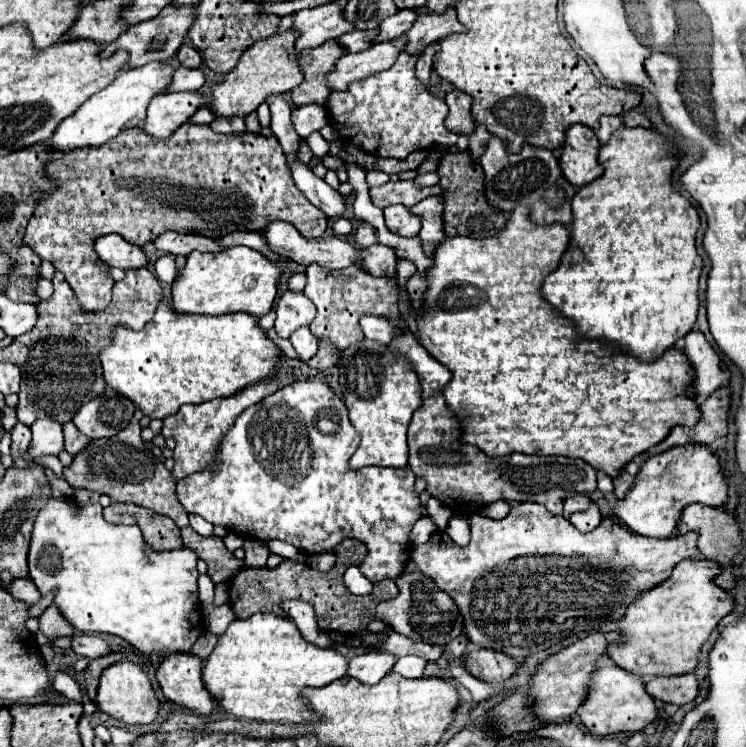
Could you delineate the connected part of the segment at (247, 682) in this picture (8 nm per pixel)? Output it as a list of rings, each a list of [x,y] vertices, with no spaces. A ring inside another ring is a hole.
[[[255,613],[249,619],[235,619],[223,635],[219,635],[215,649],[209,659],[203,661],[203,683],[215,703],[225,709],[229,715],[239,719],[255,721],[285,721],[285,719],[303,719],[305,705],[299,699],[303,687],[323,687],[345,675],[347,659],[335,649],[321,649],[311,643],[305,643],[299,629],[291,619],[275,617],[269,613]]]

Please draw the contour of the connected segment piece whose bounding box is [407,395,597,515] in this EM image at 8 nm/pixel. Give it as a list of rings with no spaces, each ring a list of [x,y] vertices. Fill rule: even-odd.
[[[433,395],[413,413],[409,425],[409,469],[415,477],[427,481],[427,493],[439,499],[455,515],[473,515],[493,501],[533,501],[545,505],[553,515],[563,515],[563,501],[577,493],[591,493],[597,489],[595,469],[581,459],[569,457],[537,457],[511,453],[505,457],[487,457],[477,447],[453,437],[459,435],[455,417],[445,411],[445,399]]]

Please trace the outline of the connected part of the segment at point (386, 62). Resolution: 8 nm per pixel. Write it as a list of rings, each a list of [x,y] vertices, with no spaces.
[[[395,39],[395,41],[373,43],[373,45],[371,45],[369,49],[365,49],[365,51],[343,55],[343,57],[337,61],[337,67],[335,67],[333,71],[329,71],[327,77],[325,77],[329,89],[331,89],[331,91],[345,91],[353,81],[363,81],[363,79],[367,79],[367,77],[371,77],[371,75],[375,75],[375,73],[379,73],[379,71],[389,69],[389,67],[395,63],[397,55],[399,55],[399,53],[397,53],[397,43],[401,43],[401,41]]]

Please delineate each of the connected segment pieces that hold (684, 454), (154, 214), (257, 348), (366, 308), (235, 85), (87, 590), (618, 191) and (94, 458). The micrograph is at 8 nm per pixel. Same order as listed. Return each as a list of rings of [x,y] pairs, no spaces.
[[[683,445],[647,459],[641,465],[639,473],[635,475],[635,481],[625,493],[625,497],[615,501],[611,513],[631,533],[643,537],[667,539],[673,537],[683,507],[691,503],[719,507],[725,501],[727,501],[727,485],[713,451],[709,447]]]
[[[183,123],[173,135],[153,139],[135,127],[119,133],[99,147],[83,147],[49,161],[45,167],[45,177],[51,179],[55,187],[41,193],[23,241],[41,259],[51,261],[55,269],[65,275],[65,281],[71,285],[79,307],[91,313],[109,305],[111,287],[115,283],[105,275],[107,265],[101,263],[93,251],[93,243],[101,235],[117,233],[135,245],[153,241],[165,231],[193,233],[215,239],[231,231],[261,231],[261,227],[273,219],[293,223],[305,237],[323,235],[327,229],[325,213],[313,207],[309,199],[297,191],[289,175],[289,167],[285,167],[285,155],[275,135],[221,135],[213,133],[209,125]]]
[[[159,301],[155,317],[141,331],[117,325],[99,359],[105,383],[113,391],[131,399],[147,417],[163,419],[185,403],[203,403],[241,391],[245,383],[269,375],[279,355],[281,351],[267,339],[253,315],[181,315],[171,303]]]
[[[317,263],[309,265],[307,271],[307,285],[303,293],[313,301],[317,307],[317,317],[309,325],[311,333],[323,341],[331,341],[339,353],[343,353],[347,347],[363,339],[359,319],[363,315],[377,315],[385,317],[389,321],[399,321],[399,289],[397,289],[397,279],[395,277],[371,277],[369,273],[361,269],[327,269]]]
[[[293,31],[273,35],[271,39],[257,41],[245,51],[233,71],[229,71],[223,81],[211,85],[209,109],[215,117],[247,117],[253,113],[269,95],[291,91],[303,81],[297,67],[297,55],[293,53]]]
[[[51,497],[45,503],[45,507],[37,513],[37,519],[35,519],[35,525],[33,525],[31,545],[29,545],[29,577],[33,579],[33,583],[37,585],[37,589],[39,589],[41,595],[53,593],[53,603],[57,605],[57,609],[61,611],[61,615],[73,625],[75,631],[119,635],[119,637],[123,637],[125,641],[129,641],[135,649],[139,649],[147,657],[157,655],[159,659],[163,659],[165,655],[171,655],[171,653],[187,653],[189,647],[195,643],[195,639],[203,631],[197,605],[191,599],[193,585],[197,585],[197,555],[191,549],[187,549],[187,547],[173,549],[173,551],[163,551],[163,553],[151,551],[151,549],[147,549],[147,545],[143,541],[143,535],[141,535],[141,531],[135,525],[129,525],[129,527],[127,525],[111,525],[111,523],[107,523],[103,519],[101,511],[103,511],[103,507],[99,503],[79,505],[75,499],[55,499],[55,497]]]
[[[617,129],[611,133],[611,139],[607,143],[601,145],[599,149],[599,163],[605,167],[603,177],[599,177],[597,181],[581,187],[575,197],[573,197],[573,225],[569,229],[569,245],[557,265],[557,269],[553,273],[549,273],[541,285],[541,295],[547,303],[551,303],[559,313],[563,313],[567,319],[573,319],[575,323],[575,331],[581,339],[587,341],[603,341],[609,345],[619,347],[621,351],[625,351],[625,355],[633,355],[637,359],[657,359],[661,357],[667,349],[671,349],[679,339],[683,339],[695,325],[697,319],[697,309],[699,309],[699,299],[697,299],[697,291],[699,291],[699,275],[701,275],[701,257],[697,255],[695,249],[695,233],[699,229],[699,215],[695,211],[695,207],[691,205],[689,199],[685,199],[683,195],[675,193],[671,187],[671,171],[677,165],[675,155],[671,151],[671,147],[665,143],[665,139],[649,129]]]
[[[137,411],[131,423],[119,431],[113,439],[97,439],[89,443],[87,451],[81,451],[73,457],[71,467],[65,469],[65,479],[71,487],[83,487],[97,493],[107,493],[111,501],[137,503],[159,515],[167,515],[175,521],[177,527],[189,525],[188,513],[181,507],[175,495],[175,481],[169,469],[153,455],[153,451],[141,439],[141,411]]]

